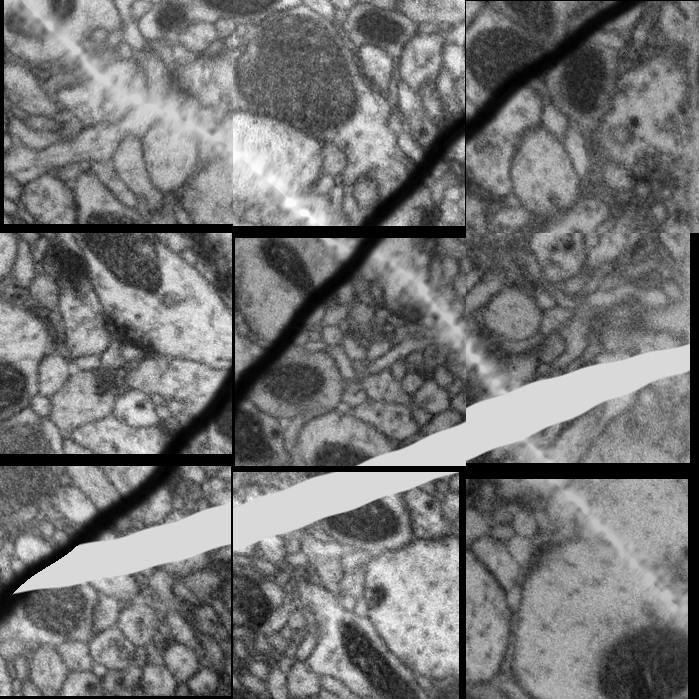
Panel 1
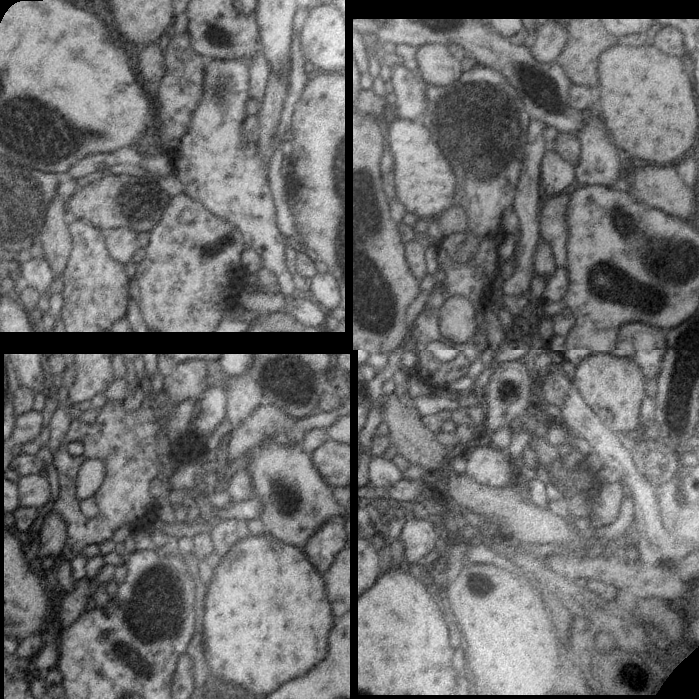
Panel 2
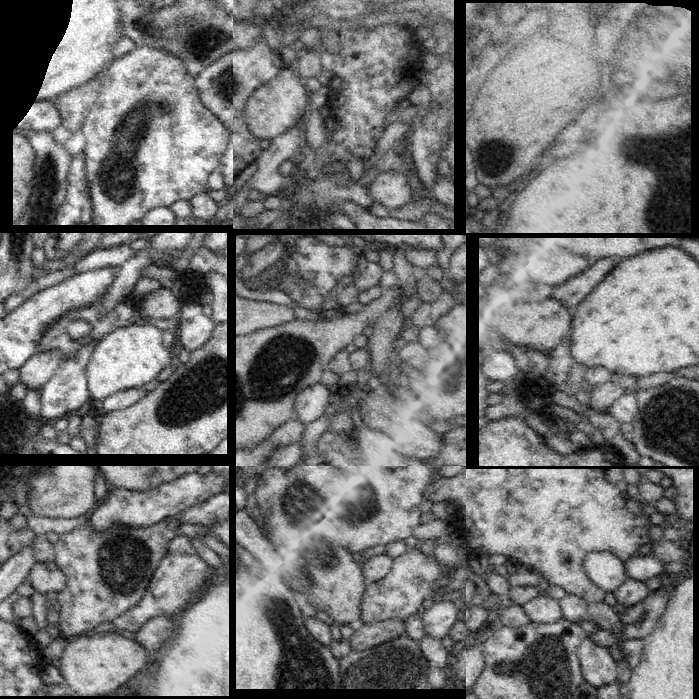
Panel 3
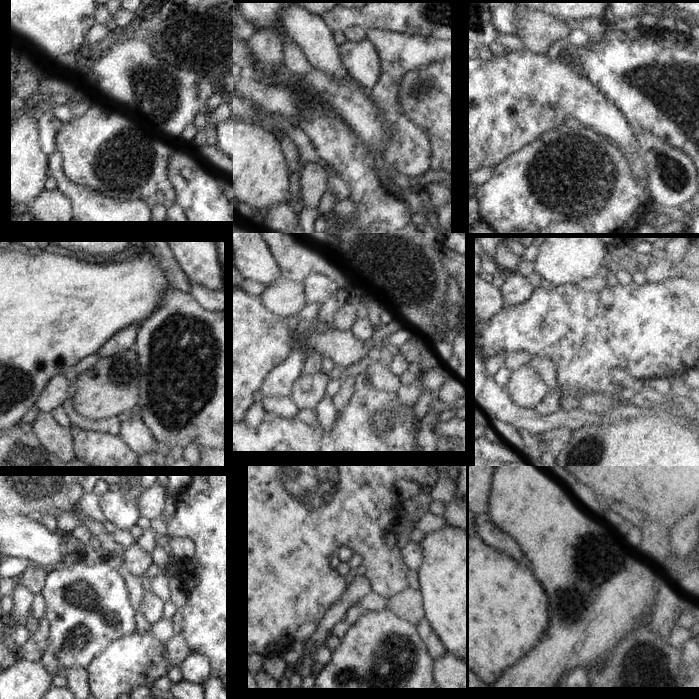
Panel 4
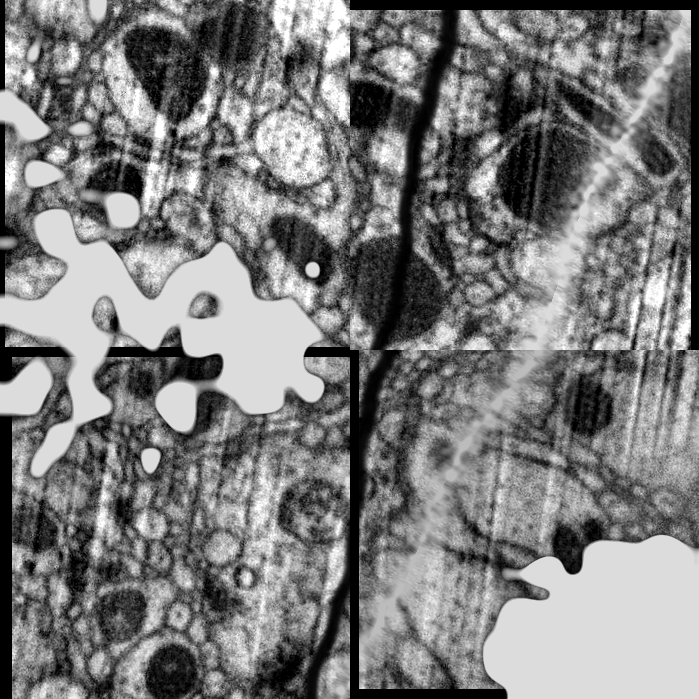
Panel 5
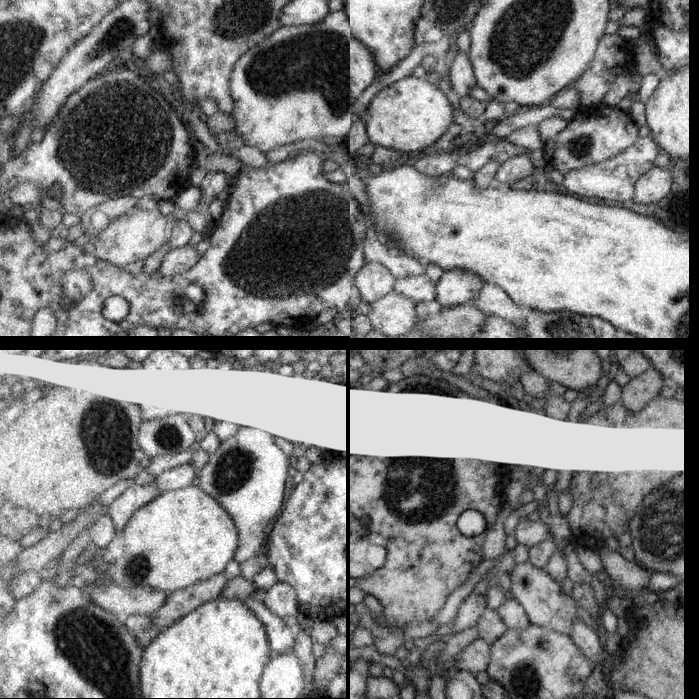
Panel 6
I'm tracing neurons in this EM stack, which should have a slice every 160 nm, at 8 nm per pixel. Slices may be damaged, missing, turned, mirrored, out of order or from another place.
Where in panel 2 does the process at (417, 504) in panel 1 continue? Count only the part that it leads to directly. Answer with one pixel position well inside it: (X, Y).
(321, 550)

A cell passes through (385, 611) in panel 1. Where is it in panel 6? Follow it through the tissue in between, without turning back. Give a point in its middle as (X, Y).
(199, 677)

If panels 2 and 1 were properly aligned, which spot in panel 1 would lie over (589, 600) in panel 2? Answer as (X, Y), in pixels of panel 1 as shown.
(675, 397)

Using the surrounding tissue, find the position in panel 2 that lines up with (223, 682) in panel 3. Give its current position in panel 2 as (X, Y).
(84, 72)

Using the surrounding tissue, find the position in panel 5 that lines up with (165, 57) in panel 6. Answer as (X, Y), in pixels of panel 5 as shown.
(504, 104)

